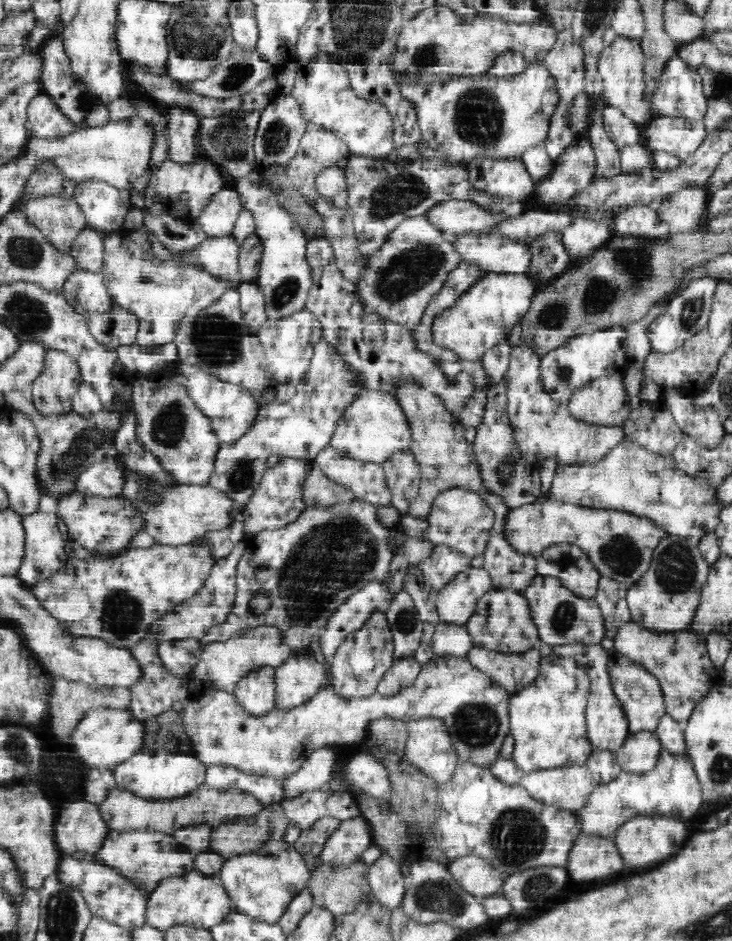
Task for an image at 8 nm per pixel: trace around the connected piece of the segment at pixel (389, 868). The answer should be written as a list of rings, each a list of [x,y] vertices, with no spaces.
[[[384,853],[369,866],[367,879],[374,898],[381,905],[392,910],[399,906],[407,885],[407,875],[401,871],[395,858]]]

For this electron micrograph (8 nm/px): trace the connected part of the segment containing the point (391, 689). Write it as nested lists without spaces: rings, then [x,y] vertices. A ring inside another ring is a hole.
[[[415,656],[395,659],[392,668],[384,674],[375,692],[385,697],[398,694],[402,688],[408,688],[416,682],[422,668],[423,664]]]

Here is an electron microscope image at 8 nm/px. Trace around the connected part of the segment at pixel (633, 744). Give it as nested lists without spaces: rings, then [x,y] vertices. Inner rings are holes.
[[[638,731],[629,733],[624,744],[614,753],[624,772],[647,773],[653,770],[661,749],[655,731]]]

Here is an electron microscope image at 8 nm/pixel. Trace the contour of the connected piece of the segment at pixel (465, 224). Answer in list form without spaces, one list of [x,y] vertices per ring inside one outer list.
[[[450,199],[431,206],[423,214],[425,219],[442,234],[452,238],[457,235],[484,235],[506,214],[488,214],[470,201]]]

